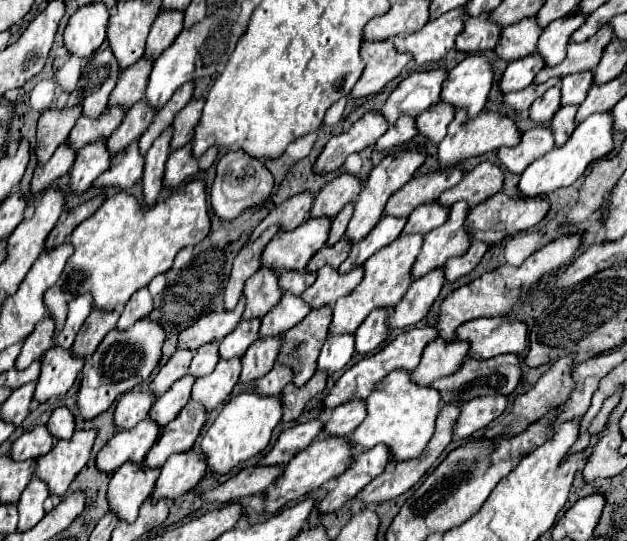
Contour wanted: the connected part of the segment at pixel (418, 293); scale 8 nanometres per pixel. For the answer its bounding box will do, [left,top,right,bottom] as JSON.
[389,269,443,329]

